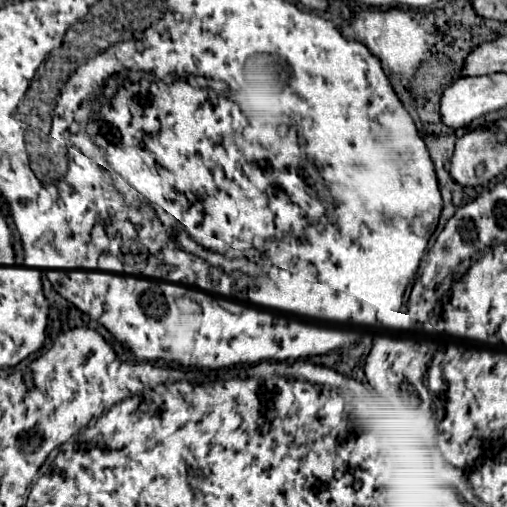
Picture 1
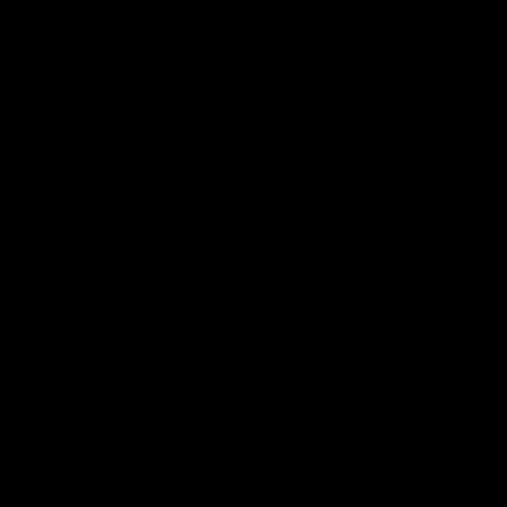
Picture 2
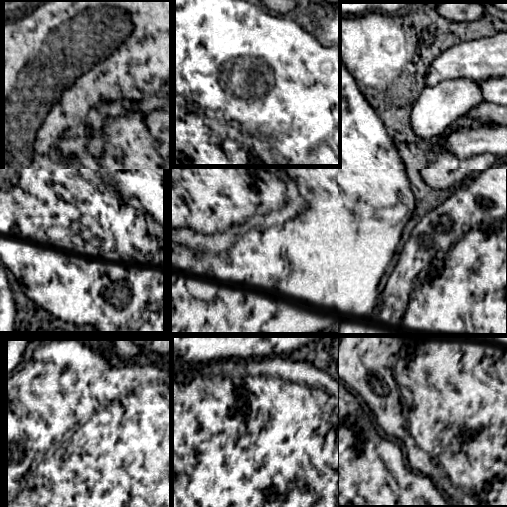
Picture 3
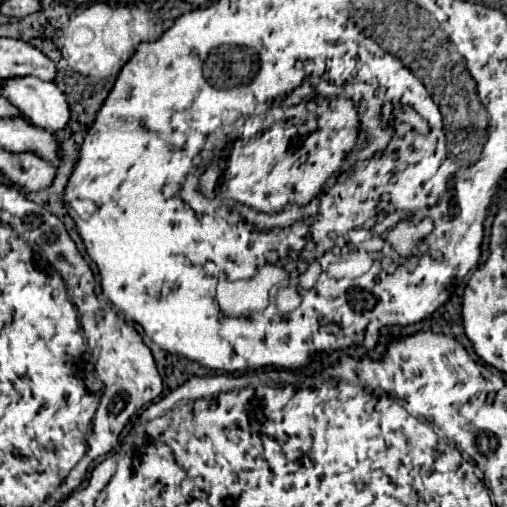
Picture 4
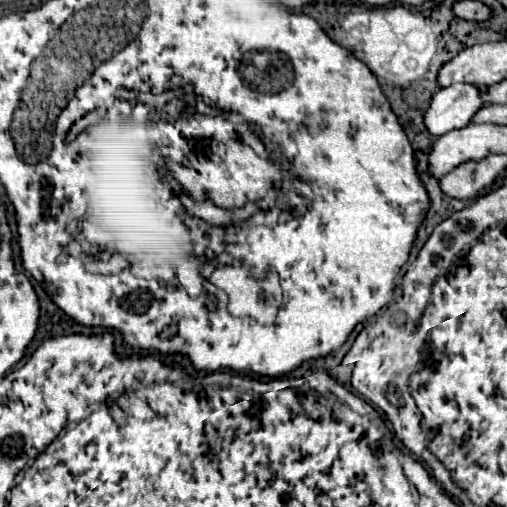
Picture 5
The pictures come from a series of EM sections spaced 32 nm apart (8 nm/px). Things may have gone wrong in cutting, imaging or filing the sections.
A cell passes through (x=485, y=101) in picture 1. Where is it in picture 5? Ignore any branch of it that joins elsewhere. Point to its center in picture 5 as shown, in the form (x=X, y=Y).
(x=452, y=109)

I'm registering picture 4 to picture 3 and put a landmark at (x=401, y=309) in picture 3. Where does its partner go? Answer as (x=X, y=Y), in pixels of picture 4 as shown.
(x=74, y=299)

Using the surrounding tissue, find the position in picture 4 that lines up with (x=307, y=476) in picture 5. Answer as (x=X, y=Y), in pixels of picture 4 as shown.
(x=207, y=481)

